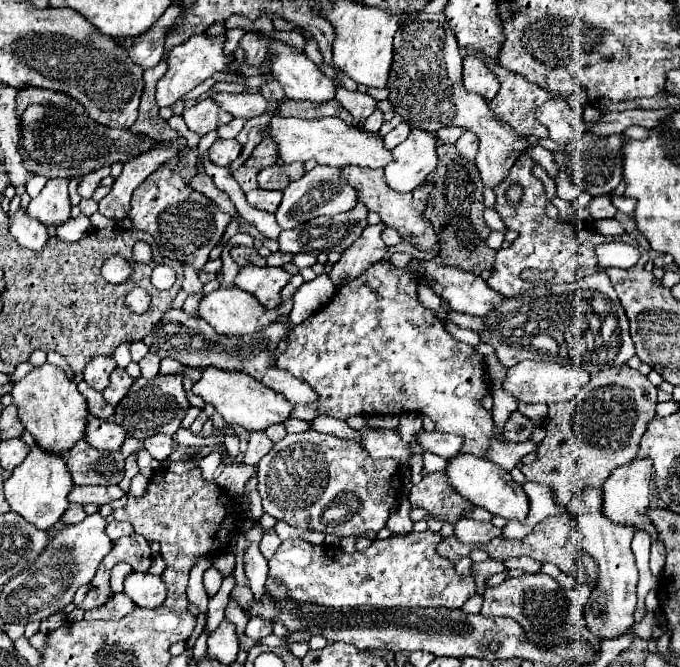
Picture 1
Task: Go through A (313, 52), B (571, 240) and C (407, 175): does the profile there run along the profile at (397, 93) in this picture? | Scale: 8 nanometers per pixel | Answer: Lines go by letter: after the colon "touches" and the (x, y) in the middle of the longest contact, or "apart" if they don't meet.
A: apart
B: touches (509, 170)
C: touches (423, 129)

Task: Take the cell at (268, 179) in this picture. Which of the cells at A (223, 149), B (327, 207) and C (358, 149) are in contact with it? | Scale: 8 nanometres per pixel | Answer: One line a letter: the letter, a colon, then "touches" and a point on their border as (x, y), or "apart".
A: apart
B: touches (292, 182)
C: touches (290, 162)

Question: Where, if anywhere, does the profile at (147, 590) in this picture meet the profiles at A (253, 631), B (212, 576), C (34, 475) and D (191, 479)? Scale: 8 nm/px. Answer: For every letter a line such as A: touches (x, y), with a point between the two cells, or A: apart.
A: apart
B: apart
C: apart
D: touches (165, 589)

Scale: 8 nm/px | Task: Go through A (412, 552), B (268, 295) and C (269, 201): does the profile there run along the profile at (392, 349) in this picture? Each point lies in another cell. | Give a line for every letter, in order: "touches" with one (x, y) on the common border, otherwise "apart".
A: apart
B: apart
C: apart

